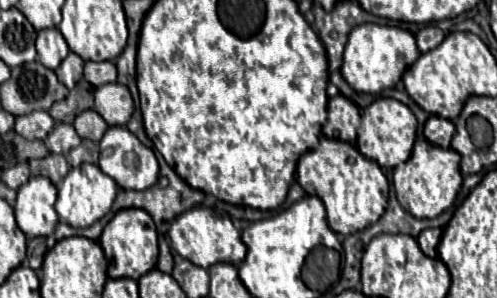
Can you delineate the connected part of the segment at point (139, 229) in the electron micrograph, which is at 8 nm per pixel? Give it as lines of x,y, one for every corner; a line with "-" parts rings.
126,209
118,211
112,221
104,227
100,245
104,249
104,255
108,257
108,275
110,277
130,277
140,279
144,273
154,269
158,259
158,237
156,227
142,209

